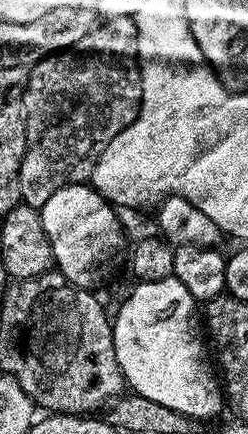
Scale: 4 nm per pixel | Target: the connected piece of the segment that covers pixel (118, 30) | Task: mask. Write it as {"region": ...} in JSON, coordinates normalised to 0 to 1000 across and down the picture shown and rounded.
{"region":[[[468,37],[399,48],[375,69],[339,83],[302,106],[278,115],[250,115],[234,124],[210,124],[198,134],[165,134],[141,152],[117,154],[105,173],[105,210],[89,217],[89,258],[105,265],[105,364],[81,378],[81,433],[89,435],[89,463],[101,472],[165,479],[242,433],[286,429],[310,419],[343,422],[363,408],[371,387],[387,387],[387,369],[403,369],[403,350],[435,341],[435,323],[480,309],[532,276],[556,272],[565,240],[573,237],[573,154],[556,141],[556,67],[536,41],[516,37]]]}

